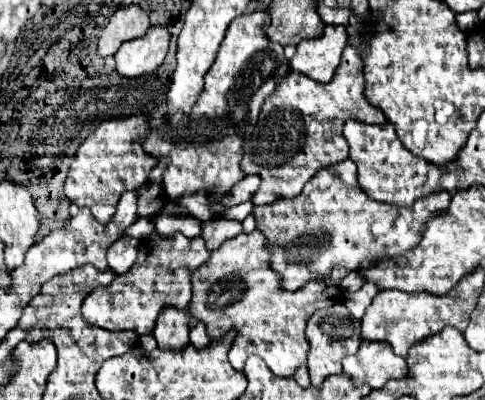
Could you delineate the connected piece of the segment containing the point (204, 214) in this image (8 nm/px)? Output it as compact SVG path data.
M187 193L187 197L183 197L177 203L183 205L189 211L189 215L193 215L199 221L211 219L211 211L207 209L207 193Z

